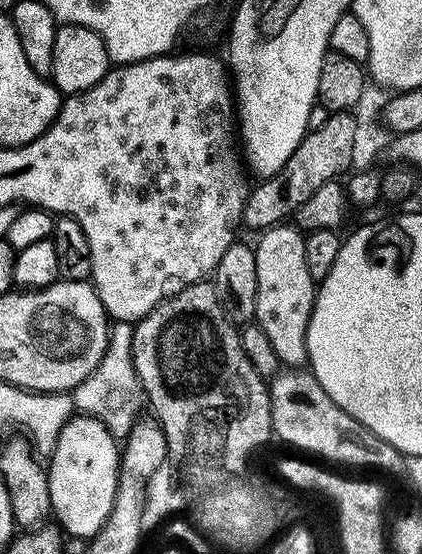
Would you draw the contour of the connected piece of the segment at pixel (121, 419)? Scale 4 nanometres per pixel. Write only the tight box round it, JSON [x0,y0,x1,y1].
[71,321,141,440]

